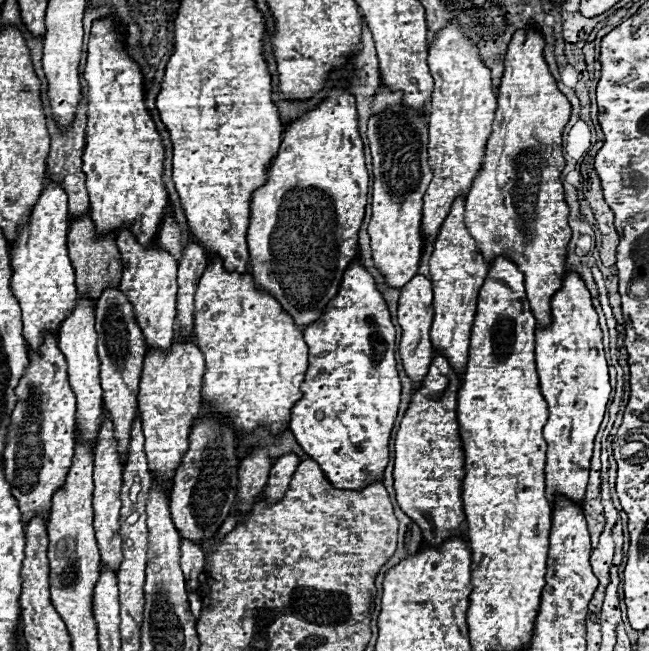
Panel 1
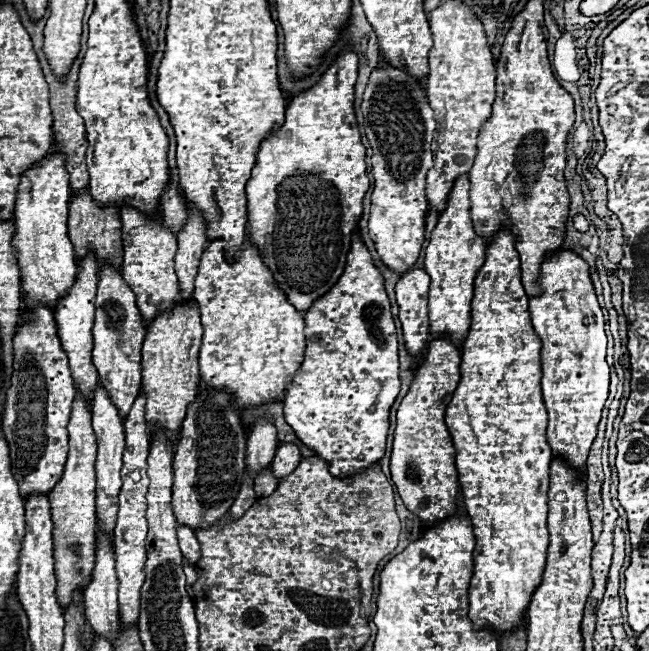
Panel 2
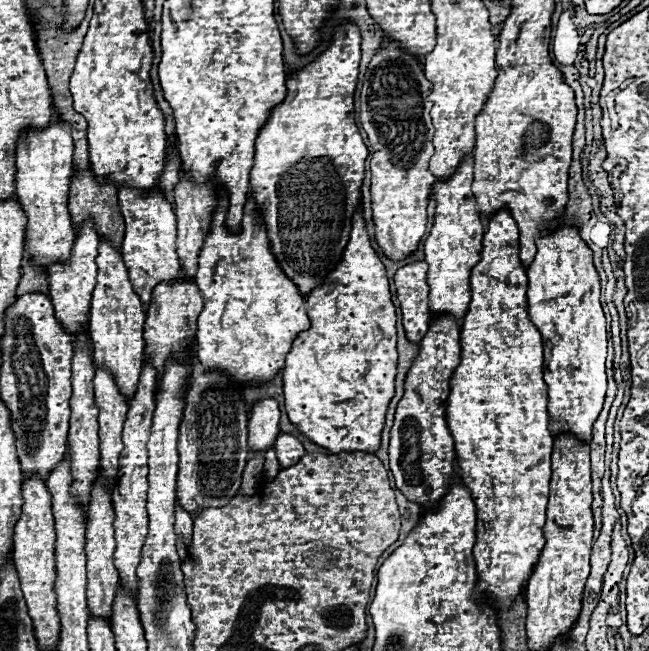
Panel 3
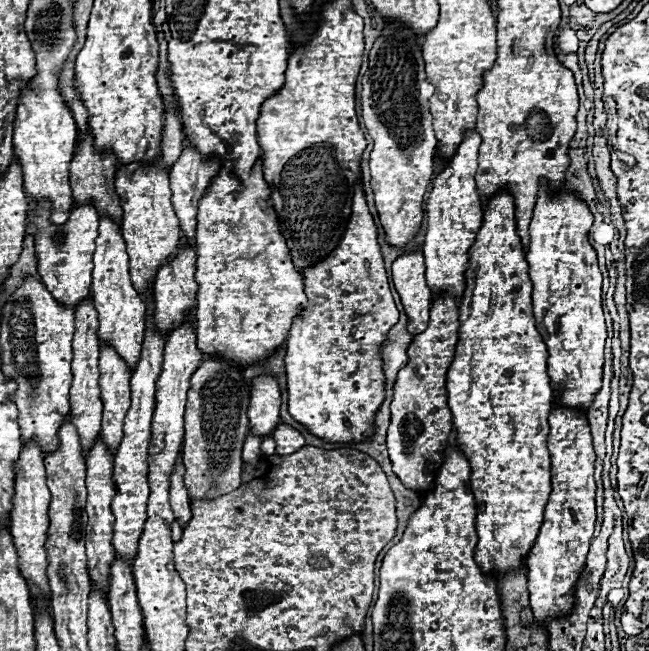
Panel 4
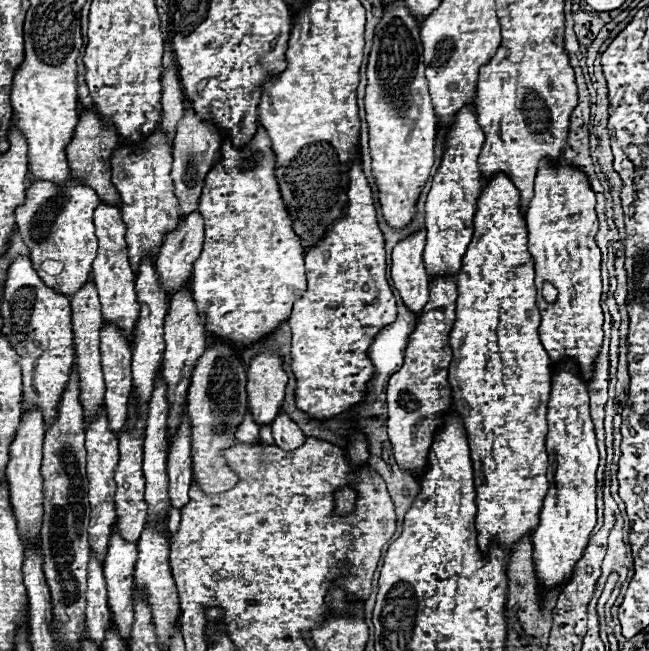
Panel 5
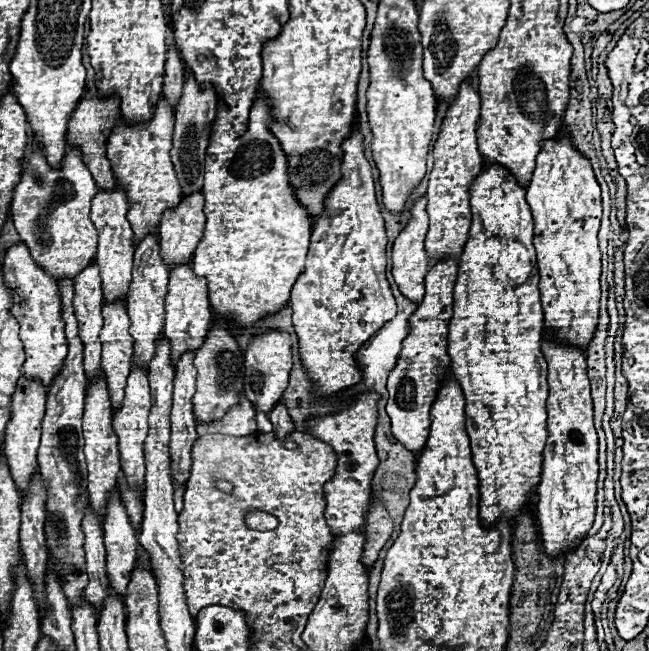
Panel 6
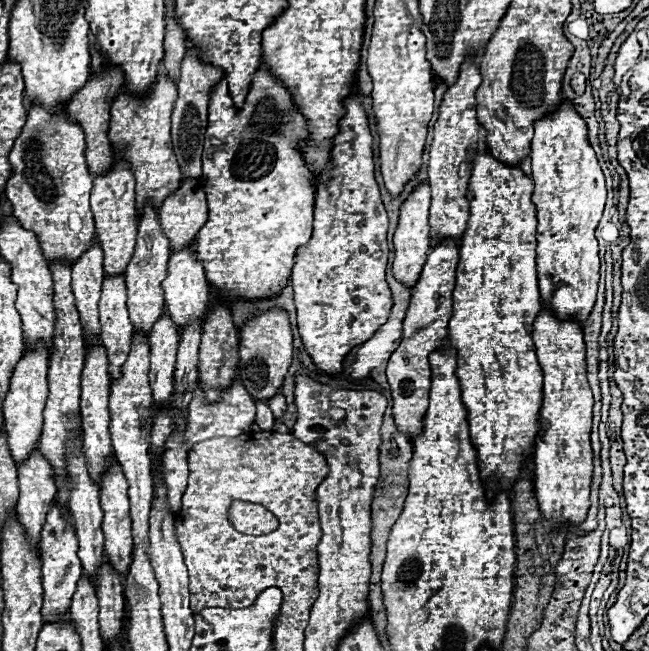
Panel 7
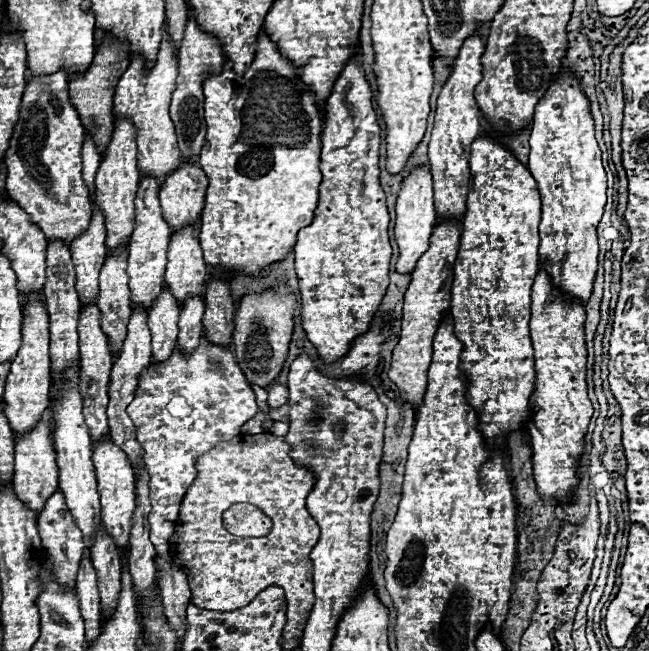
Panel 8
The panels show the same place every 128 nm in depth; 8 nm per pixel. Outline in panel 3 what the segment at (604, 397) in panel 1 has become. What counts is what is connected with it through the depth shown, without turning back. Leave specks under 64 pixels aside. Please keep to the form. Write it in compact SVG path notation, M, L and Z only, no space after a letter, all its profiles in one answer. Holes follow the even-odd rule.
M560 224L550 236L538 238L536 244L538 244L538 254L536 254L536 258L530 266L530 272L528 272L528 314L530 314L530 320L534 322L534 326L540 330L542 340L544 340L544 382L548 386L550 432L552 432L552 436L558 436L558 432L572 432L572 436L578 436L578 440L588 444L592 440L592 424L596 422L596 418L602 410L602 404L604 404L604 396L606 396L606 366L604 366L604 362L606 362L606 318L604 318L604 312L600 306L600 278L598 278L598 272L592 264L592 250L580 238L578 228Z

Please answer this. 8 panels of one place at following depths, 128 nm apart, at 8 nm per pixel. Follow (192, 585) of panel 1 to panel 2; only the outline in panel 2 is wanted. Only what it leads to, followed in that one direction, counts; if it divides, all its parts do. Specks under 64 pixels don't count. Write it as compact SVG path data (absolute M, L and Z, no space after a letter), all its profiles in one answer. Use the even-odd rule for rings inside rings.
M178 526L178 540L180 540L180 550L182 550L184 558L188 560L188 564L194 566L200 556L200 544L196 540L194 530L188 526Z

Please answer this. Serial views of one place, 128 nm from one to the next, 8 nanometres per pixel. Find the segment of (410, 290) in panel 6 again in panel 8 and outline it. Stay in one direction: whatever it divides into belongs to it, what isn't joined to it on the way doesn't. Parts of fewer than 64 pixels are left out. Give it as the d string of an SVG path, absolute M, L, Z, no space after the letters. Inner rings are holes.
M428 166L416 168L404 182L398 194L396 202L396 226L394 226L394 238L400 250L396 268L398 272L412 272L416 268L418 258L426 252L430 232L434 230L436 224L436 210L434 210L434 200L432 200L432 176Z

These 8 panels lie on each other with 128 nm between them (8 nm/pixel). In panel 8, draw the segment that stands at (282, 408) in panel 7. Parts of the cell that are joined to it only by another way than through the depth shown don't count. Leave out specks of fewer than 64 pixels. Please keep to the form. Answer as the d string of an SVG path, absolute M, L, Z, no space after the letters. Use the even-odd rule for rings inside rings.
M274 382L268 388L268 404L270 404L270 408L280 408L286 402L288 402L288 388L278 384L278 382Z

